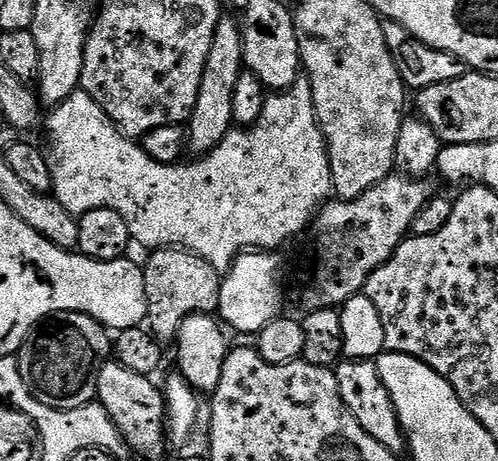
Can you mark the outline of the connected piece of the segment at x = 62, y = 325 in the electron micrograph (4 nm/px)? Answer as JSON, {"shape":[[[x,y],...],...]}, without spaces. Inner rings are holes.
{"shape":[[[57,312],[55,316],[36,325],[36,331],[29,336],[18,353],[18,363],[22,378],[28,383],[28,389],[34,394],[34,398],[38,398],[40,404],[69,412],[97,399],[96,380],[100,377],[100,368],[109,363],[113,352],[114,340],[109,329],[99,324],[92,316],[81,312]]]}

